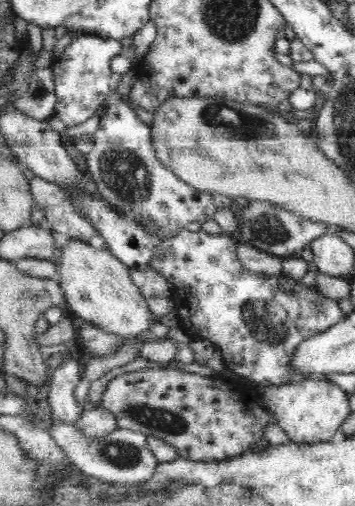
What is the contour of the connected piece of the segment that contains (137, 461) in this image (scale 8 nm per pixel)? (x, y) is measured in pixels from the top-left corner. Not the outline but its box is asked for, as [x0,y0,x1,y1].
[48,421,159,486]

